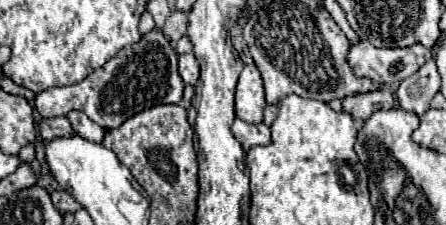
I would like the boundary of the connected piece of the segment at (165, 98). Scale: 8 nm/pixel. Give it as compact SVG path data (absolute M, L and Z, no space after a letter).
M156 27L142 35L132 47L120 49L104 67L90 73L84 81L70 87L50 87L34 97L34 109L42 117L68 115L70 111L86 113L96 125L116 129L132 115L156 107L182 101L184 81L178 75L178 53L168 37Z

